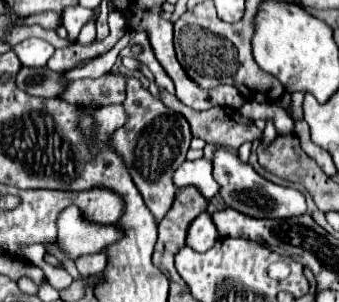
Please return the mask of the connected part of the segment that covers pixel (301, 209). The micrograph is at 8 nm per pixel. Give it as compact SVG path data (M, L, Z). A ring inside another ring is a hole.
M216 147L214 157L212 157L212 165L214 165L214 181L220 185L218 195L222 197L222 201L226 205L230 205L232 209L250 215L250 217L260 217L260 219L288 219L288 217L296 217L296 215L304 215L306 213L306 201L304 195L292 187L282 187L276 185L268 179L262 179L250 163L242 163L238 157L228 157L232 151L230 149L222 149Z

